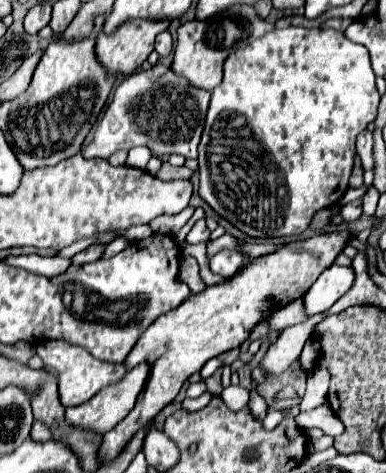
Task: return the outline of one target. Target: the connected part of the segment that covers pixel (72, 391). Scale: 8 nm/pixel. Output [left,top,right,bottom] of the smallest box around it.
[36,340,126,408]

